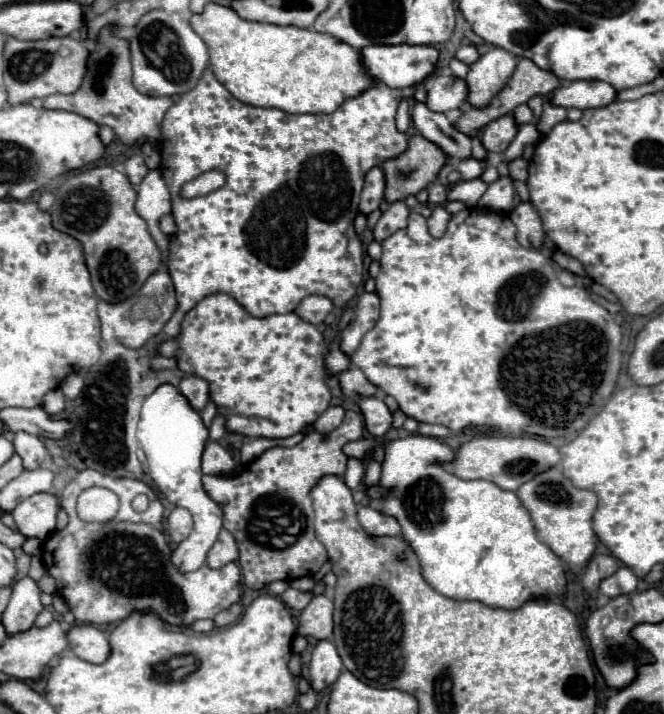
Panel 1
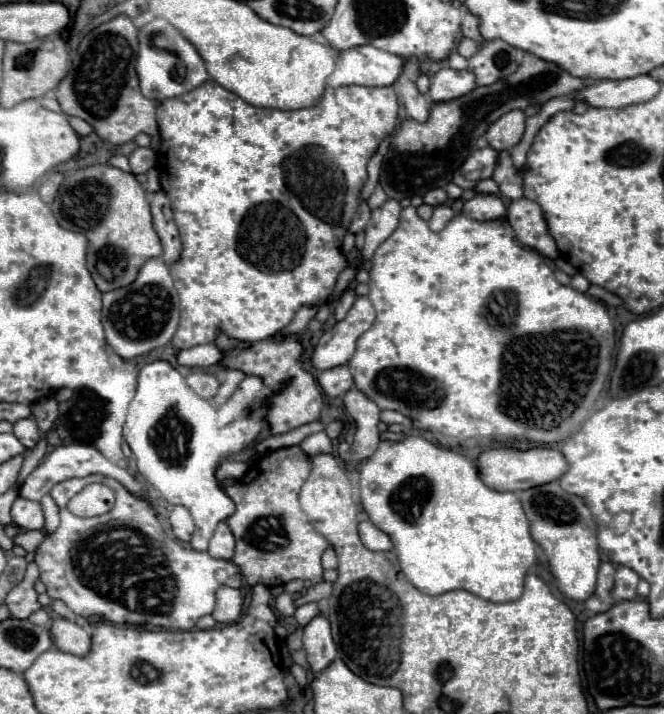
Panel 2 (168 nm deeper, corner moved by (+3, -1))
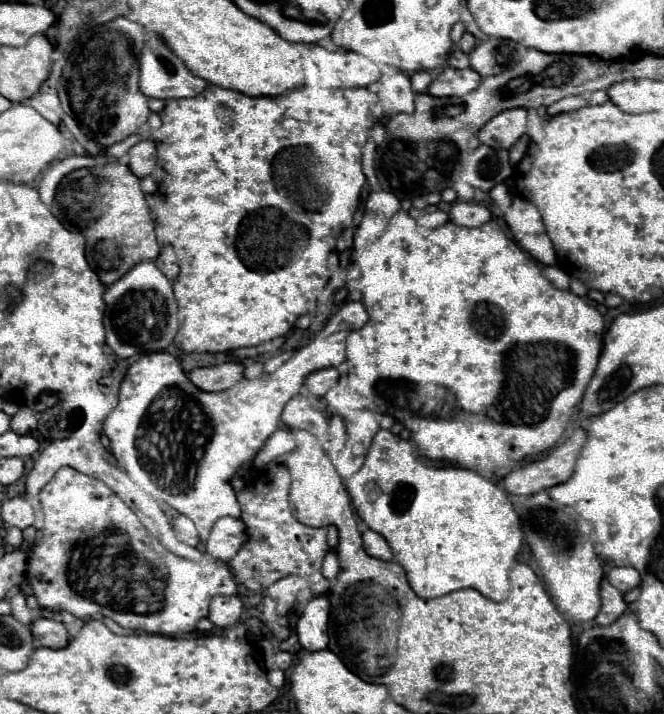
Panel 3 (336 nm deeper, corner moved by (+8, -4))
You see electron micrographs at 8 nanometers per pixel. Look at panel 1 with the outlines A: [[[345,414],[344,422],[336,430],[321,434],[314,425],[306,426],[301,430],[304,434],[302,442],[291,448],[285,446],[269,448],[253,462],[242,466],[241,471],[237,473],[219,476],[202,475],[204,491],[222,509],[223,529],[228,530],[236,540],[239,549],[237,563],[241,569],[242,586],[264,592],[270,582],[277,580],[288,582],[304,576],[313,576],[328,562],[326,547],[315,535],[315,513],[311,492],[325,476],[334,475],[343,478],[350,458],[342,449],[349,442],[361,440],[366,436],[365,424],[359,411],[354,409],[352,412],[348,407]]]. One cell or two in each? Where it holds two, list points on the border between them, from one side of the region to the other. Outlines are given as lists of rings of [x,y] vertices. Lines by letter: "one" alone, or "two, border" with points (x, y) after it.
A: one

